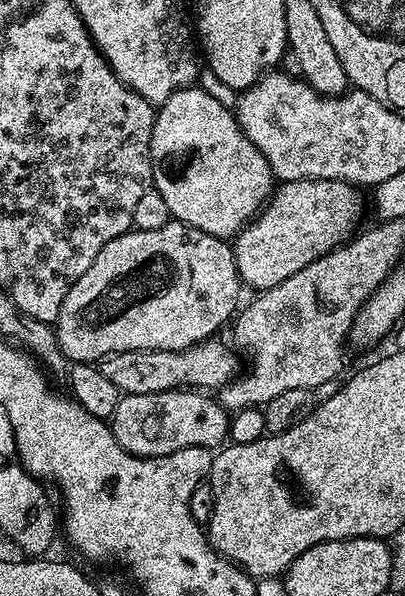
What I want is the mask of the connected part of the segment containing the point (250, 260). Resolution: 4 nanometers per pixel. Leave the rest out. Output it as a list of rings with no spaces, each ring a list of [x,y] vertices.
[[[302,179],[301,181],[280,182],[271,192],[269,202],[263,210],[233,239],[233,250],[237,261],[237,273],[244,284],[255,287],[256,292],[267,291],[273,285],[281,285],[285,277],[301,273],[322,255],[327,255],[334,247],[342,247],[356,234],[363,219],[364,192],[354,183],[336,179]]]

